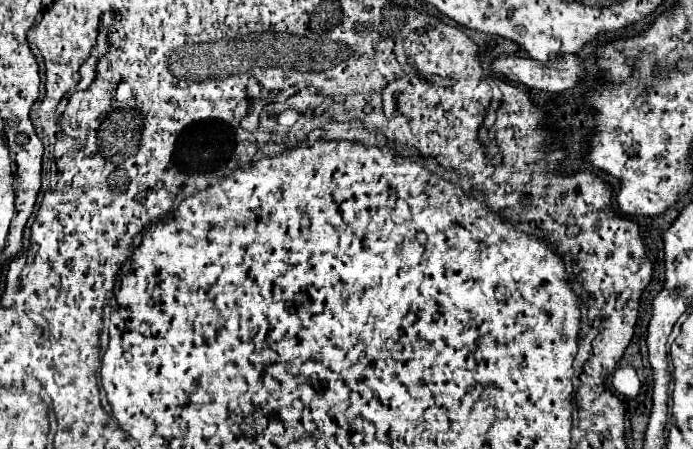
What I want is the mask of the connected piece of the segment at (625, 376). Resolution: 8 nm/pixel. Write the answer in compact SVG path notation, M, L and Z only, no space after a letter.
M631 365L617 367L613 373L613 387L623 397L637 397L639 389L641 389L641 381L637 377L635 367L631 367Z

